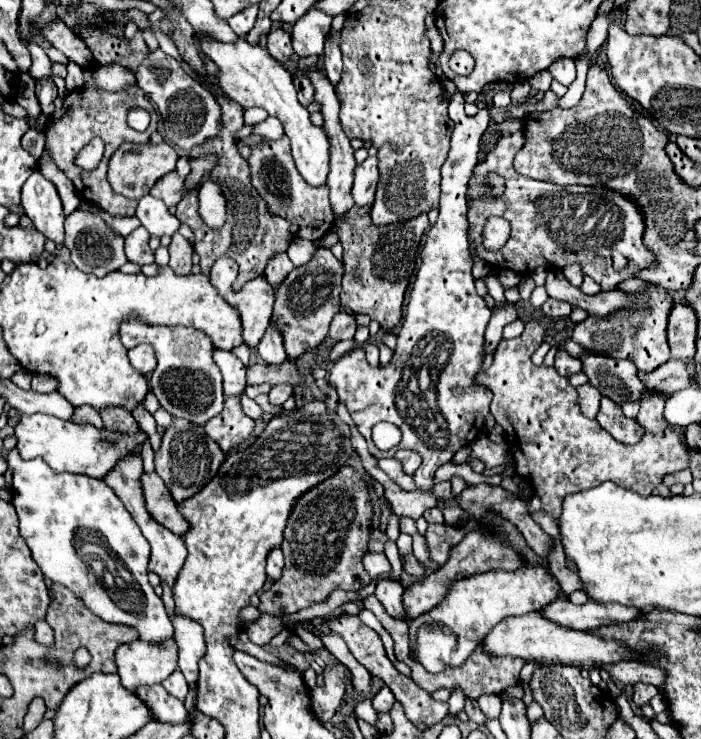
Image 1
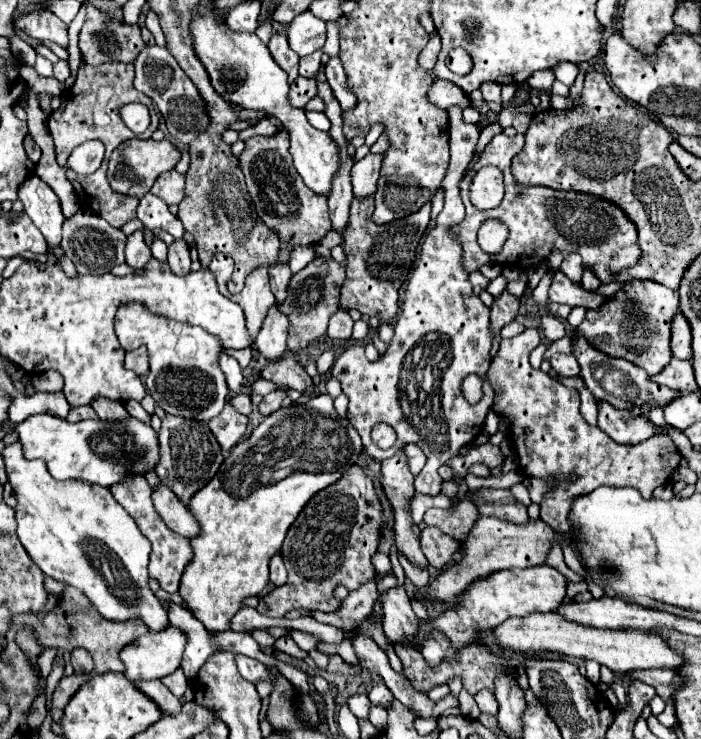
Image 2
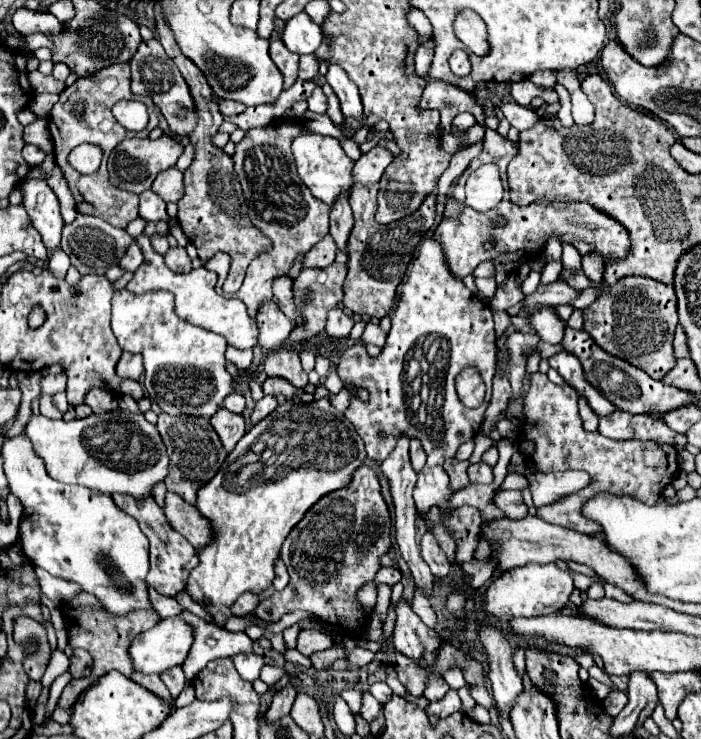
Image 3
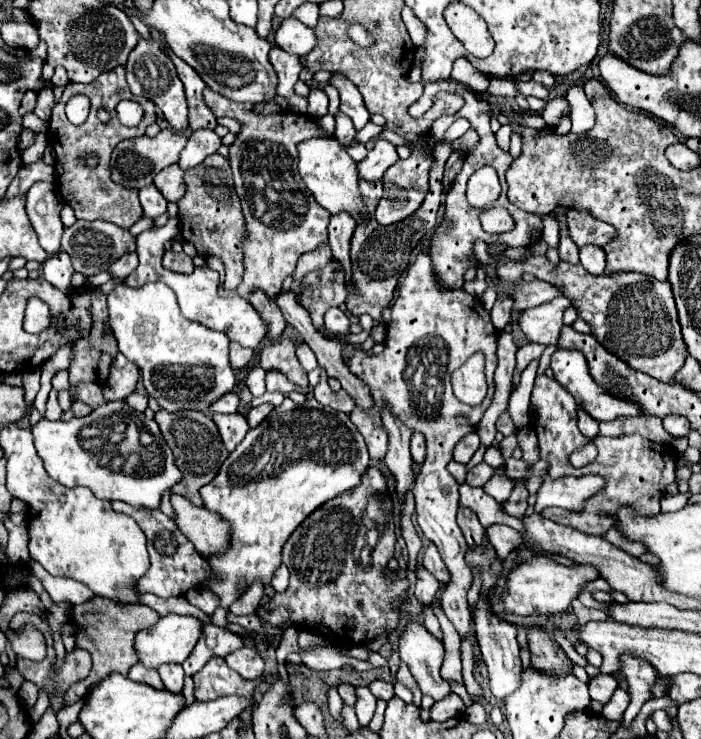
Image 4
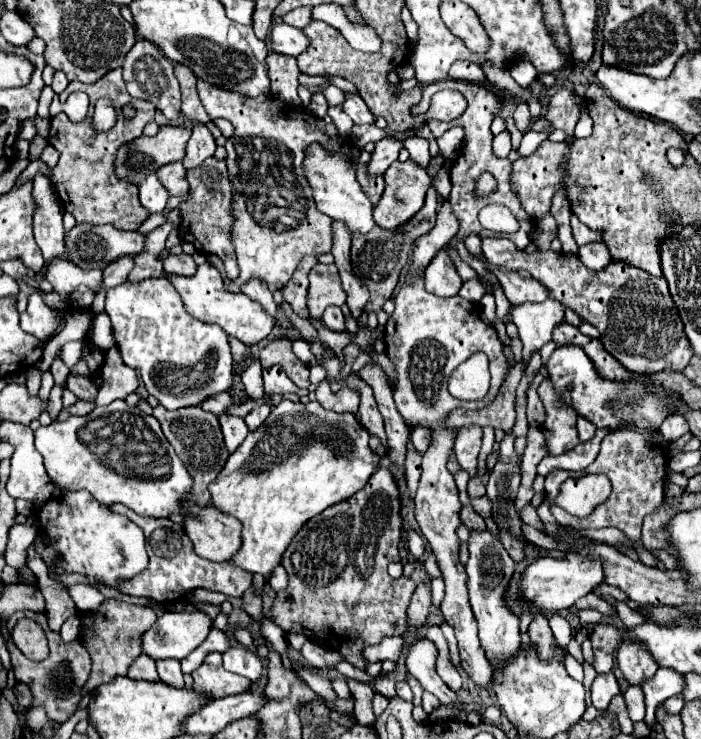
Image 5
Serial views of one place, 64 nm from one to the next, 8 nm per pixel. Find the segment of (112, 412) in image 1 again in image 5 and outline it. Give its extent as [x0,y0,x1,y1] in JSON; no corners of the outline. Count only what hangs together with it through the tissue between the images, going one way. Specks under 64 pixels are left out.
[66,374,98,402]

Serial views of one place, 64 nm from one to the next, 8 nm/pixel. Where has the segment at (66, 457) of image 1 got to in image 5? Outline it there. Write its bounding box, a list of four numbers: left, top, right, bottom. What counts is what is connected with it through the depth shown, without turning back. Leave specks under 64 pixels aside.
[36,400,192,518]

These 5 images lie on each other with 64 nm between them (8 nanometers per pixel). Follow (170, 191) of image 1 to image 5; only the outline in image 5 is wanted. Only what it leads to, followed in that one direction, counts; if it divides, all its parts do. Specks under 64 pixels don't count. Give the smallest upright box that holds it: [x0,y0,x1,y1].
[158,162,188,196]

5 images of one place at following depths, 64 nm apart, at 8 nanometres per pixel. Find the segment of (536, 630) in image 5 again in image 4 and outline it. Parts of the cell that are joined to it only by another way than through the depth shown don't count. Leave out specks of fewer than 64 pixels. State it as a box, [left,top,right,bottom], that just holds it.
[528,628,572,674]

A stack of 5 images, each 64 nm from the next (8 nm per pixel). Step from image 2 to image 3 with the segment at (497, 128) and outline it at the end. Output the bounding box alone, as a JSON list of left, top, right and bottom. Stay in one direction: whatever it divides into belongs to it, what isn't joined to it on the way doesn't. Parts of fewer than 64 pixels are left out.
[436,140,483,215]

